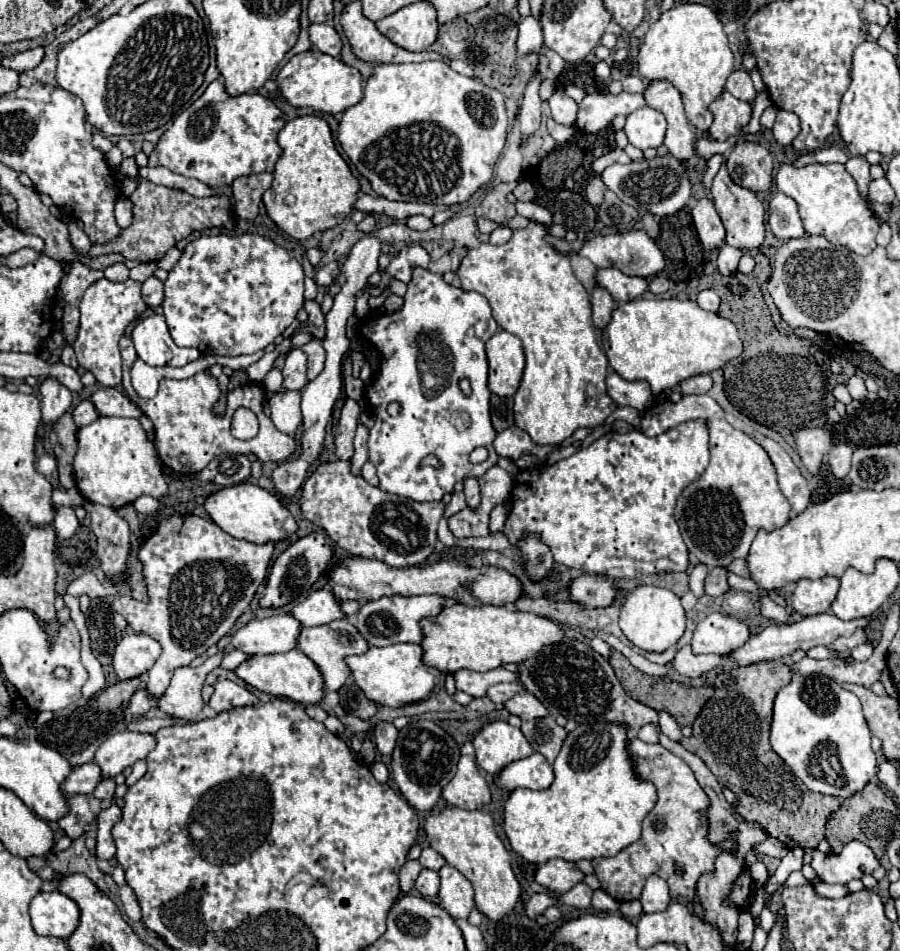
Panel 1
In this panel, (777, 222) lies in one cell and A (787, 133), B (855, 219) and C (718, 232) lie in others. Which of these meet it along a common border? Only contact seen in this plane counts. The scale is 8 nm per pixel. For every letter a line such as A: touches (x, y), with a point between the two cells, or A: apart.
A: apart
B: touches (797, 209)
C: apart

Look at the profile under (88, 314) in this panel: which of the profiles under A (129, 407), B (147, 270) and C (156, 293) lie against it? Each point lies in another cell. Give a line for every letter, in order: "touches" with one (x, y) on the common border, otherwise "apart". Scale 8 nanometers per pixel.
A: touches (109, 387)
B: touches (135, 280)
C: touches (141, 295)

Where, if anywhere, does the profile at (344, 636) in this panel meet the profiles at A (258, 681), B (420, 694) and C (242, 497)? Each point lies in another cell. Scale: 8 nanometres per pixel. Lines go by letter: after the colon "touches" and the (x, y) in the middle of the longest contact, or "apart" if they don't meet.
A: touches (314, 664)
B: touches (353, 655)
C: apart

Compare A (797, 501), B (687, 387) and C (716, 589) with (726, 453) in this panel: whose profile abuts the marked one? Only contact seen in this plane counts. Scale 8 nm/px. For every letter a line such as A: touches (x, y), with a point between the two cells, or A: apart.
A: touches (777, 476)
B: touches (694, 394)
C: touches (718, 566)

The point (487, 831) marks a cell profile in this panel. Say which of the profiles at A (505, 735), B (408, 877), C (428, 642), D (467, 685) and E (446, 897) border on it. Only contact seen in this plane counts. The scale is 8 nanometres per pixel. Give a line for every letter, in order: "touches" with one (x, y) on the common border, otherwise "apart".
A: apart
B: apart
C: apart
D: apart
E: touches (466, 878)

